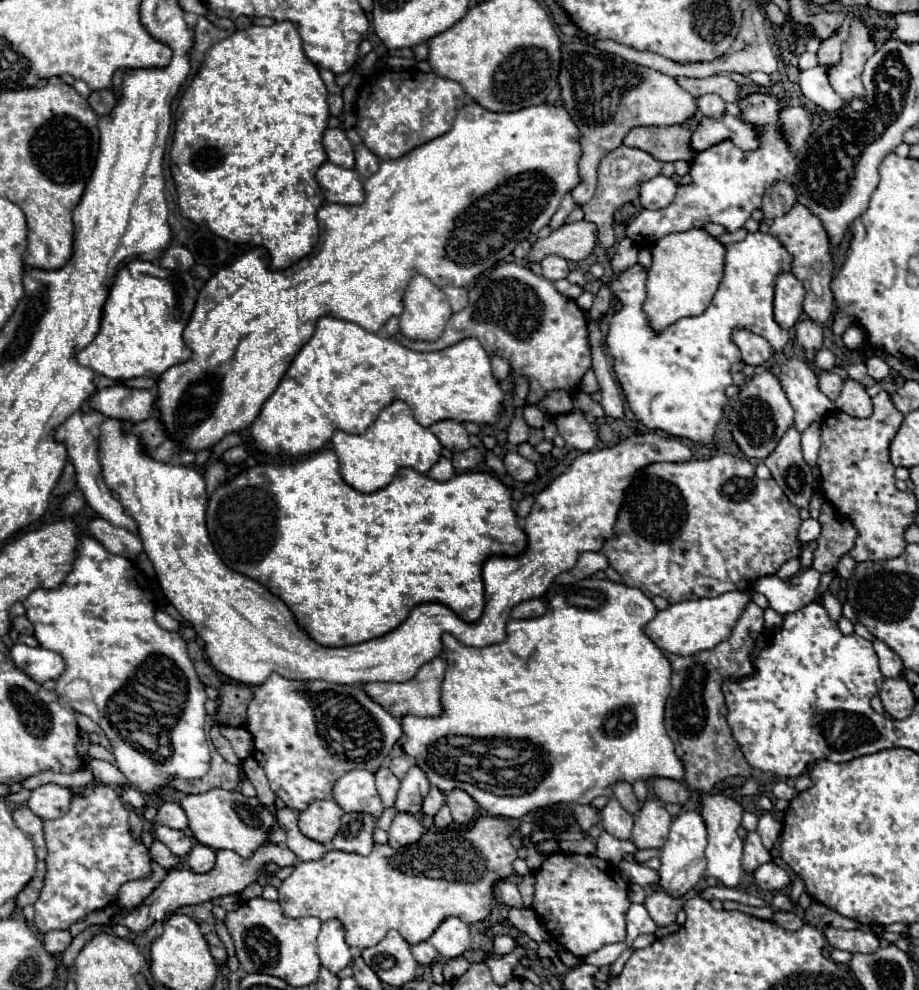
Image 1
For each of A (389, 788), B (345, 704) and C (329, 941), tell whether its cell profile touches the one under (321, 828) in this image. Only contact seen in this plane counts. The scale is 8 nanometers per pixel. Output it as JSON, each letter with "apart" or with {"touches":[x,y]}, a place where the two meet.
{"A":"apart","B":{"touches":[314,800]},"C":"apart"}

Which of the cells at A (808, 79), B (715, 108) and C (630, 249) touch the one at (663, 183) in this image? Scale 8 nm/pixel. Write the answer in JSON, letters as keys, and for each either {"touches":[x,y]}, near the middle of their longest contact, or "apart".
{"A":"apart","B":"apart","C":"apart"}

